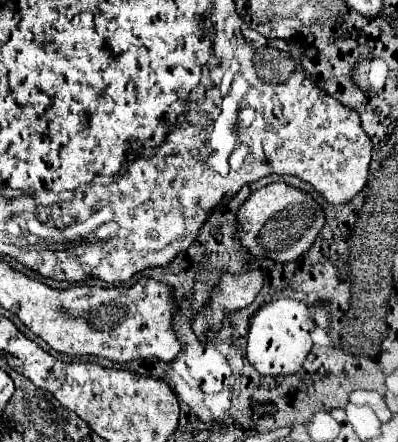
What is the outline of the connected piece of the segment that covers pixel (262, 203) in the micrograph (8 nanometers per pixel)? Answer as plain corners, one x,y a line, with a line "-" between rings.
283,182
259,188
237,210
237,234
241,246
253,258
271,258
275,262
297,260
311,248
323,224
325,216
321,206
309,194

